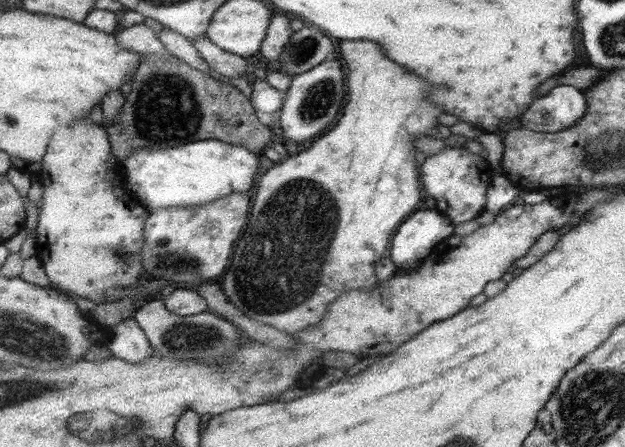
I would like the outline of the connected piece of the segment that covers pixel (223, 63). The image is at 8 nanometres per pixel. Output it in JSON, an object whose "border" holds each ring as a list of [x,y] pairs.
{"border":[[[207,36],[193,41],[201,56],[209,63],[209,66],[221,76],[227,78],[239,78],[239,76],[248,75],[248,59],[230,52],[221,50],[221,47],[212,42]]]}

